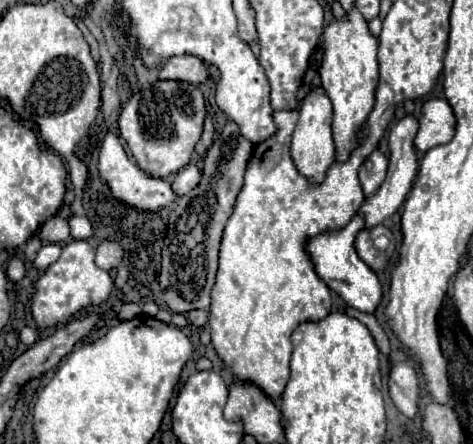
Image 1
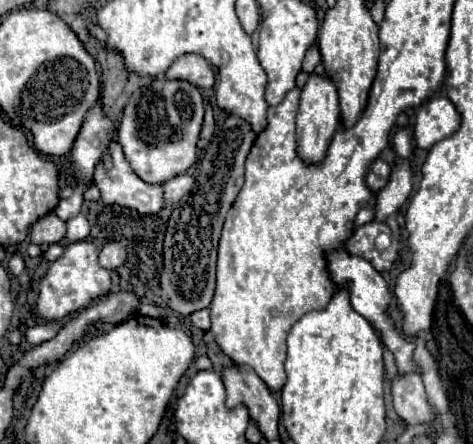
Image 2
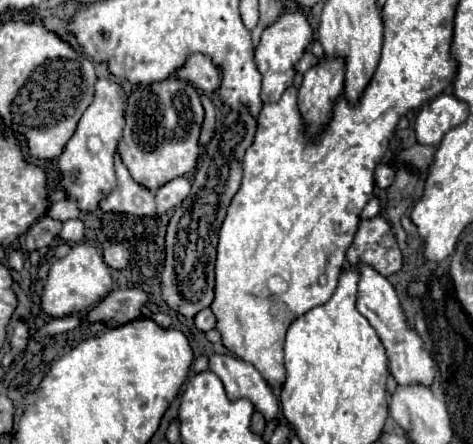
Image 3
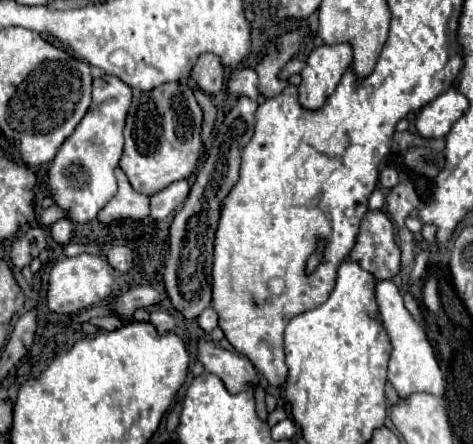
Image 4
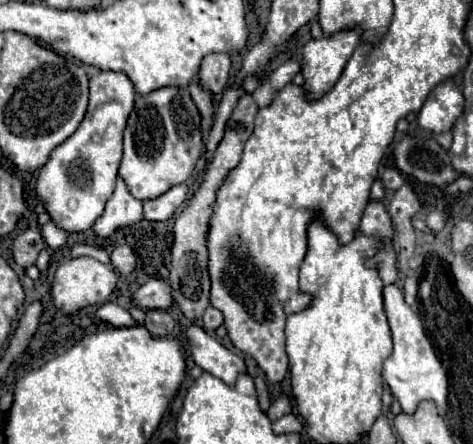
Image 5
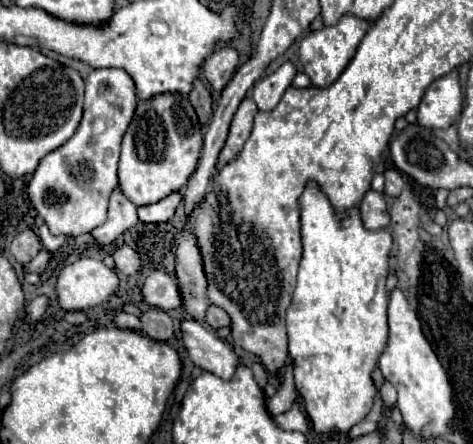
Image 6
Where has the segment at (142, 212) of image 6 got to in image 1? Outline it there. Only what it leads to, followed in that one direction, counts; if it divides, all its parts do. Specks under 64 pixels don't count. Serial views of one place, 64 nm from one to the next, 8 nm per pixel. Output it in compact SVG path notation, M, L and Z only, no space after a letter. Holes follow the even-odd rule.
M190 164L188 168L182 168L182 170L174 176L174 180L172 180L172 192L174 192L176 196L184 196L184 194L188 194L192 188L196 188L198 182L200 182L200 170L198 170L194 164Z

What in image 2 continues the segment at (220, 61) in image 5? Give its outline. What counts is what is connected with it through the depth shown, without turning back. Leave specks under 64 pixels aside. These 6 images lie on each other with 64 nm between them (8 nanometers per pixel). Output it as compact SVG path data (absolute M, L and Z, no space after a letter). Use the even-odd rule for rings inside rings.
M184 54L184 56L180 56L170 66L170 70L166 72L166 78L170 78L170 80L174 80L174 78L186 80L186 82L198 86L198 88L204 88L204 90L210 90L214 86L214 82L216 82L214 68L200 54Z

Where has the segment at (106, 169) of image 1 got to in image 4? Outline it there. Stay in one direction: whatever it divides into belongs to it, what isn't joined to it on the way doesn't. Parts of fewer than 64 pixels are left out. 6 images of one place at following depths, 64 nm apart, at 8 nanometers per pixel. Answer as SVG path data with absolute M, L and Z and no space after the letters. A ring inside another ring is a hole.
M116 168L116 178L118 178L118 192L98 214L98 222L102 226L108 226L122 218L142 220L148 216L148 196L136 194L120 168Z

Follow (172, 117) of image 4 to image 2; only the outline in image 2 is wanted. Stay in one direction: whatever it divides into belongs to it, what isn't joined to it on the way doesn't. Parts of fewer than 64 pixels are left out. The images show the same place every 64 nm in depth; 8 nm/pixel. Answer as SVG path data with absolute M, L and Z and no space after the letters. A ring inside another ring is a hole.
M156 78L148 86L136 90L124 106L118 144L124 150L132 170L148 184L162 184L170 178L188 172L198 154L196 140L202 128L204 104L200 90L184 80Z

